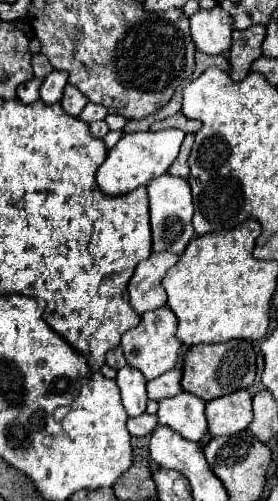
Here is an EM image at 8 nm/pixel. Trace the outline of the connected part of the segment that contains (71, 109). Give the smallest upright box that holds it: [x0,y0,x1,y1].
[60,85,88,117]

